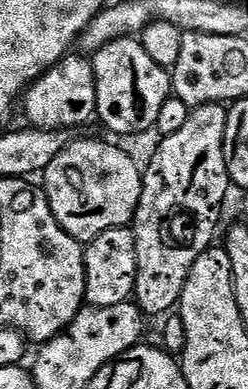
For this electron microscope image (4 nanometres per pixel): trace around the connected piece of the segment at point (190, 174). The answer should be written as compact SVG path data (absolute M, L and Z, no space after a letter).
M222 103L194 106L187 124L179 132L161 138L149 167L144 167L141 199L131 223L137 253L133 298L142 315L168 315L172 311L169 309L180 303L195 260L214 245L217 213L231 191L223 152L226 130L227 109Z

